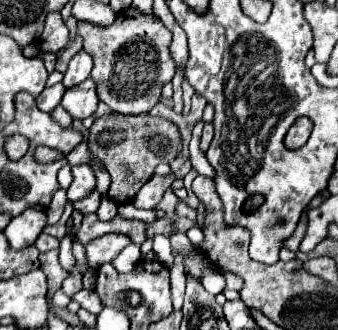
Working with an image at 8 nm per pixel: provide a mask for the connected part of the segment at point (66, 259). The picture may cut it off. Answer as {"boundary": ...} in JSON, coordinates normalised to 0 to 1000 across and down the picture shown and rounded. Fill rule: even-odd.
{"boundary":[[[192,715],[180,727],[180,770],[175,770],[175,794],[180,794],[180,812],[186,818],[210,818],[222,806],[222,782],[210,770],[210,721]]]}

